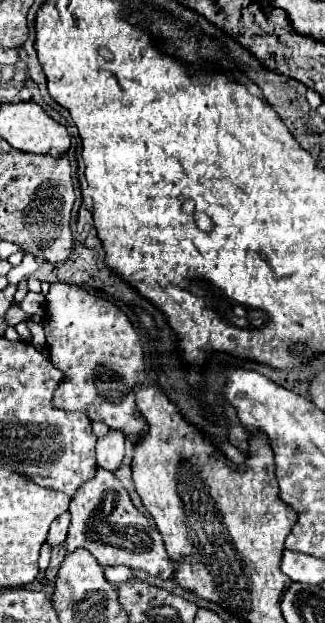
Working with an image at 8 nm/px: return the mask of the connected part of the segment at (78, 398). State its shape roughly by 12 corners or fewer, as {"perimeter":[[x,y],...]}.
{"perimeter":[[50,286],[46,346],[56,408],[132,444],[142,344],[110,300]]}

